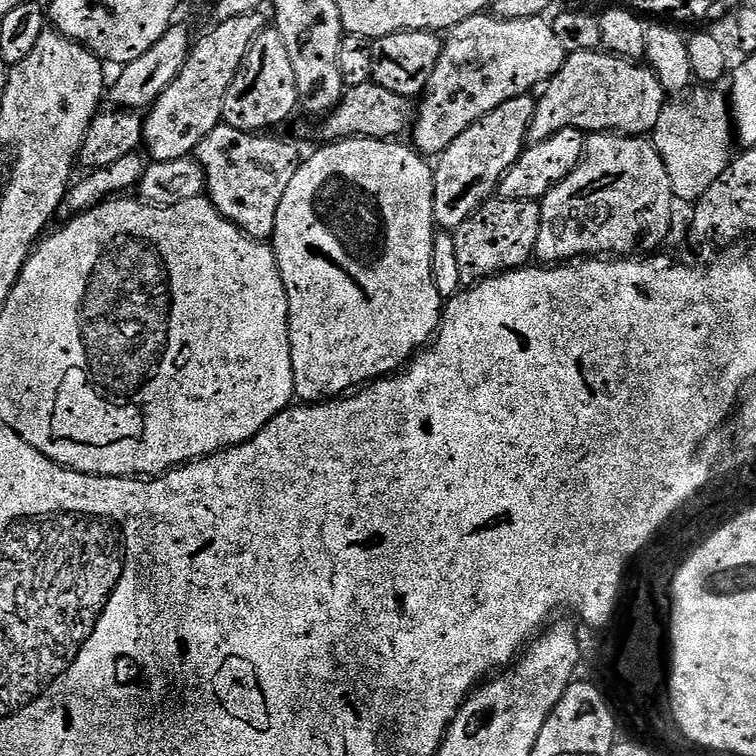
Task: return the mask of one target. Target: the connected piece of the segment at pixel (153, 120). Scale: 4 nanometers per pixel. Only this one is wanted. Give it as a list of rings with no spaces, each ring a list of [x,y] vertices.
[[[257,11],[217,23],[209,36],[201,40],[199,37],[195,41],[178,78],[166,86],[144,120],[143,147],[153,161],[170,162],[183,156],[192,156],[202,138],[206,138],[210,130],[221,124],[228,87],[244,65],[250,46],[265,31],[262,16]]]

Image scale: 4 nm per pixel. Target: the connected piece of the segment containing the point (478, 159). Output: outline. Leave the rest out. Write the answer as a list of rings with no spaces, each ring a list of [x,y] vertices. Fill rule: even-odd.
[[[531,95],[507,100],[468,127],[440,154],[433,176],[434,218],[441,231],[454,232],[495,195],[505,174],[513,168],[514,162],[527,147],[528,130],[535,112],[536,100]]]

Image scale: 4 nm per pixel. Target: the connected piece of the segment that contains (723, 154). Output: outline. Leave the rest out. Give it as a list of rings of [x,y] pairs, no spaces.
[[[700,86],[683,102],[669,103],[650,133],[650,142],[662,158],[670,177],[672,195],[679,203],[682,201],[694,204],[700,200],[732,161],[734,125],[730,100],[725,93],[723,96],[714,91],[718,90]]]

